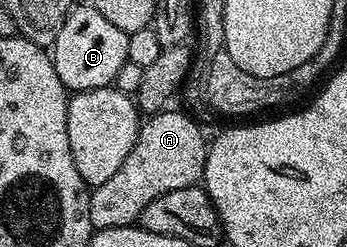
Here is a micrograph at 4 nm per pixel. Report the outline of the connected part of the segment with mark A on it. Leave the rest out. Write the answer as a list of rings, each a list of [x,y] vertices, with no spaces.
[[[166,108],[159,114],[148,115],[140,123],[137,139],[127,152],[119,172],[103,184],[92,187],[89,196],[89,219],[94,231],[123,228],[140,219],[143,208],[167,192],[198,185],[205,173],[207,137],[185,114]]]

